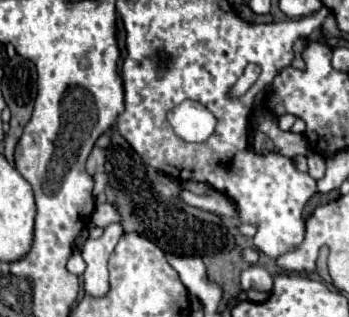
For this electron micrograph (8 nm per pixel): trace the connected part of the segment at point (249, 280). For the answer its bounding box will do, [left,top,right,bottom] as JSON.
[241,265,273,293]

